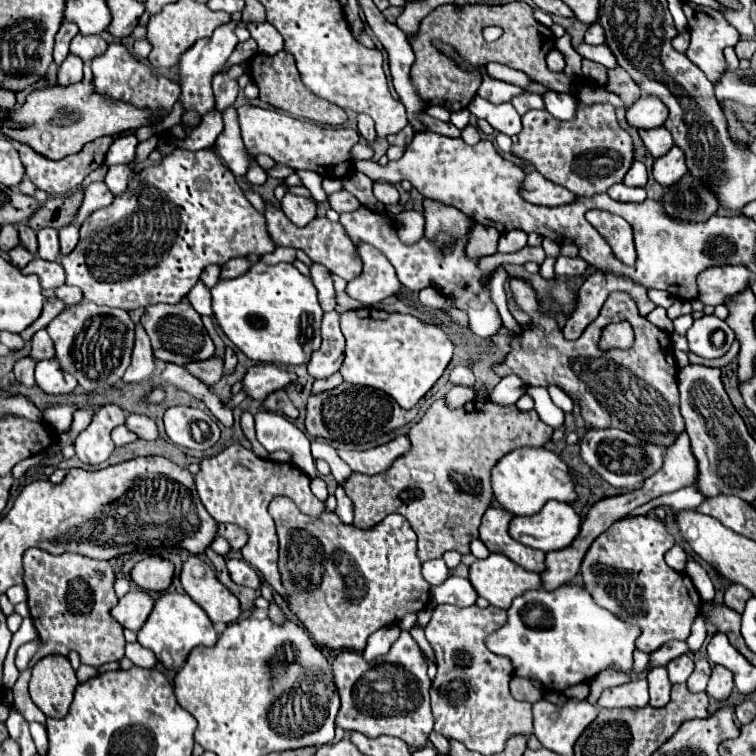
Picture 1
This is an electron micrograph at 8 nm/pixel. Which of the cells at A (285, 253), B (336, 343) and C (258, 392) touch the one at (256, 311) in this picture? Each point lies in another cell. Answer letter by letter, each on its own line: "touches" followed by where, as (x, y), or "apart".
A: touches (275, 263)
B: touches (321, 339)
C: touches (274, 363)

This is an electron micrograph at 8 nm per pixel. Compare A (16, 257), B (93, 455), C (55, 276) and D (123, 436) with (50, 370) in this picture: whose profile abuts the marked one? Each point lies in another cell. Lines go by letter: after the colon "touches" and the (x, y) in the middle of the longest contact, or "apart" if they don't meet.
A: apart
B: apart
C: apart
D: apart

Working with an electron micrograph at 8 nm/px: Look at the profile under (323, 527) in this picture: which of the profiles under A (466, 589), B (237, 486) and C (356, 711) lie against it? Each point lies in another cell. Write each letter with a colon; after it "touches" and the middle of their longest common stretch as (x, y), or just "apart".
A: touches (428, 595)
B: touches (277, 533)
C: touches (352, 649)

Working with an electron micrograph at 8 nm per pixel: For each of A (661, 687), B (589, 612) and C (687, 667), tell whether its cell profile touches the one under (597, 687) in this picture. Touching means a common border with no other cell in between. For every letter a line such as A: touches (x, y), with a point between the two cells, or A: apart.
A: apart
B: touches (596, 674)
C: apart

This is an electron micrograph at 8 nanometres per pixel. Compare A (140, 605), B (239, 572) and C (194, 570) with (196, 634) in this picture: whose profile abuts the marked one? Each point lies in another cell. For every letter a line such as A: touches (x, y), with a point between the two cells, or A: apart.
A: touches (147, 618)
B: apart
C: touches (199, 606)

